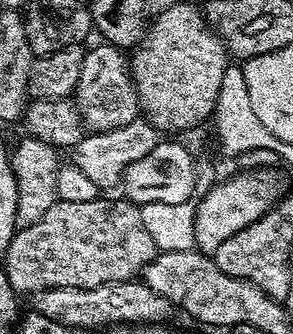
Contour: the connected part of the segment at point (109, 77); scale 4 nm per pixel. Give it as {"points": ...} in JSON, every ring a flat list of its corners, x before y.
{"points":[[100,44,86,52,75,94,75,104,81,112,81,120,95,133,115,131,115,127,127,127,127,123,138,120,142,112,133,82,130,58,116,45]]}

